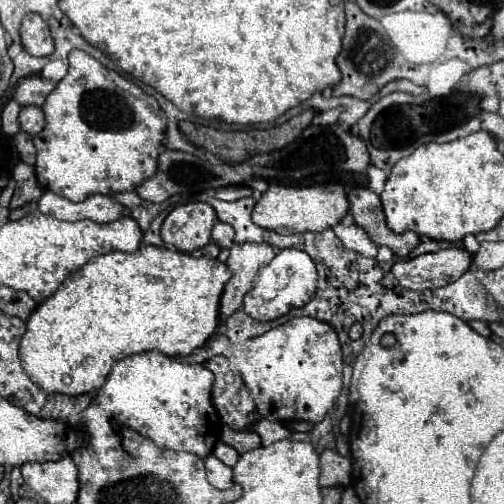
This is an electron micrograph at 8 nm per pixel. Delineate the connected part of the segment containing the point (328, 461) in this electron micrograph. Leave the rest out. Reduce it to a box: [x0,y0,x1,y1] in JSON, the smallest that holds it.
[320,450,352,486]

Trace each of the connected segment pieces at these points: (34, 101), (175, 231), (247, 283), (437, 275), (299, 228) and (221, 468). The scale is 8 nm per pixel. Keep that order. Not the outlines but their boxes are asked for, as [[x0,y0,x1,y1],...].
[[14,76,54,106],[162,202,216,252],[220,244,274,323],[390,248,472,290],[252,184,348,234],[206,454,234,490]]

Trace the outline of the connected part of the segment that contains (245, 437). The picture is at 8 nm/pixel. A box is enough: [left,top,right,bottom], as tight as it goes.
[222,426,260,454]

